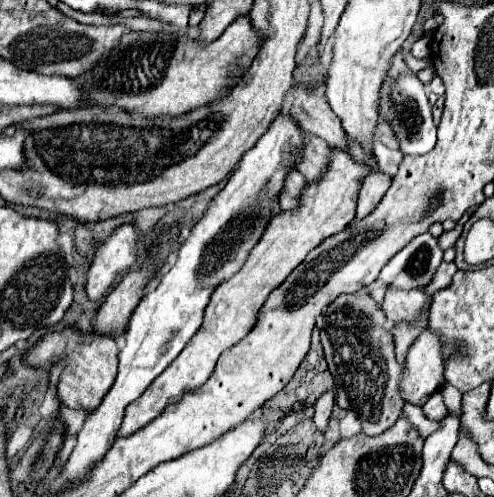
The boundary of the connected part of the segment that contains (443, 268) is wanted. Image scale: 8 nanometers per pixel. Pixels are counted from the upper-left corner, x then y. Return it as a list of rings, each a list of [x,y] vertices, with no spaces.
[[[442,262],[442,264],[438,266],[438,272],[434,272],[434,280],[424,288],[426,294],[432,298],[434,292],[446,288],[446,286],[450,284],[454,272],[456,272],[456,264],[454,264],[454,262]]]

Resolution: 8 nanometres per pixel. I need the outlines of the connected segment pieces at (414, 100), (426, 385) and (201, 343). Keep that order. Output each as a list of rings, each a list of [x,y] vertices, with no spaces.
[[[408,68],[398,76],[398,80],[384,80],[380,88],[380,102],[378,102],[380,120],[392,126],[402,154],[416,154],[416,156],[426,154],[436,144],[436,126],[432,122],[432,108],[430,104],[428,106],[424,104],[428,104],[424,84]]]
[[[428,328],[408,350],[406,370],[400,384],[404,400],[424,406],[426,400],[446,382],[444,366],[446,360],[442,356],[442,340],[438,340],[438,334]]]
[[[332,148],[332,162],[322,176],[322,180],[312,182],[306,186],[300,206],[290,212],[278,212],[270,224],[266,226],[264,236],[260,242],[252,248],[248,260],[240,268],[236,276],[222,282],[216,292],[210,298],[210,304],[206,306],[204,322],[200,330],[194,334],[190,344],[176,356],[176,360],[162,372],[144,392],[138,400],[130,402],[124,412],[122,426],[118,430],[118,438],[130,436],[136,430],[144,428],[150,420],[154,420],[168,404],[178,402],[184,392],[190,392],[194,388],[200,388],[208,376],[214,372],[218,356],[228,350],[232,344],[240,342],[256,324],[258,310],[268,298],[268,294],[286,280],[286,276],[306,258],[306,254],[316,248],[324,238],[342,232],[356,214],[356,200],[362,178],[370,174],[366,164],[358,164],[350,158],[348,152]]]

